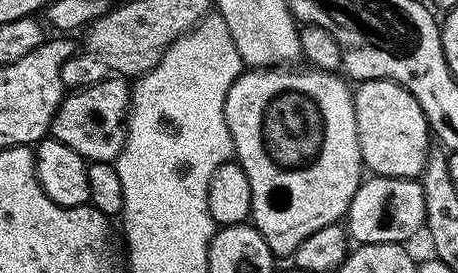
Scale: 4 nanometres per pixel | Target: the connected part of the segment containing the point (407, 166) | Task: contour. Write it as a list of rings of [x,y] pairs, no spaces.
[[[367,79],[356,84],[353,108],[362,164],[373,175],[417,179],[428,161],[431,132],[412,93],[389,79]]]

